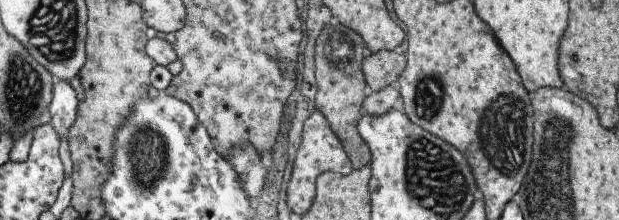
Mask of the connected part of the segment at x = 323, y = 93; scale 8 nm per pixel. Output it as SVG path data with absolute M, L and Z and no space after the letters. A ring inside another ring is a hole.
M336 24L324 26L316 38L314 48L314 78L316 93L314 96L315 109L327 120L330 130L338 137L345 150L352 169L358 170L369 164L369 148L361 139L356 123L361 117L361 106L364 102L365 80L361 72L362 60L367 51L365 44L350 28Z

